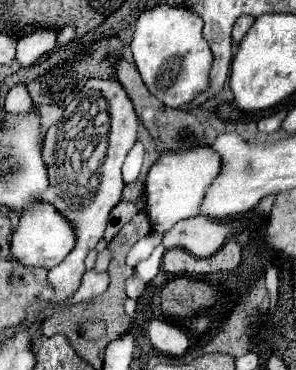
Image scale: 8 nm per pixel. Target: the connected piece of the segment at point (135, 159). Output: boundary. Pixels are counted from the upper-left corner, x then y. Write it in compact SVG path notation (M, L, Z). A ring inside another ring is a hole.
M136 142L124 162L124 168L122 168L122 176L124 176L126 184L130 184L138 178L140 168L142 168L142 160L144 160L144 146L142 146L142 142Z

